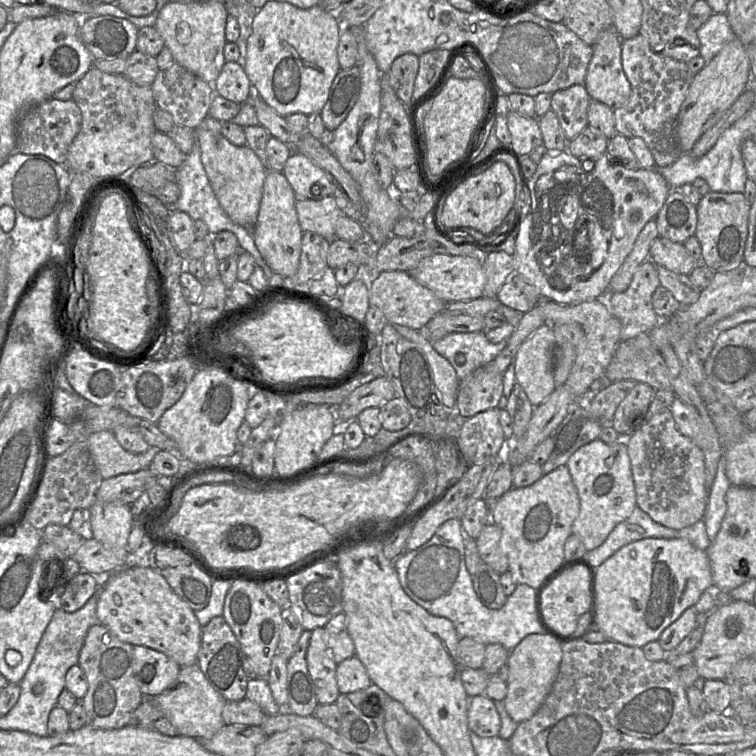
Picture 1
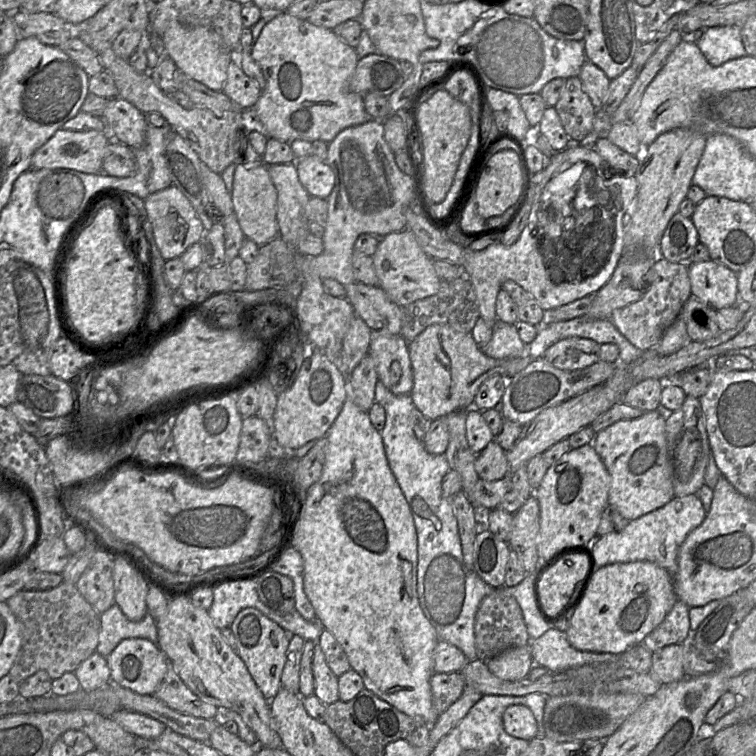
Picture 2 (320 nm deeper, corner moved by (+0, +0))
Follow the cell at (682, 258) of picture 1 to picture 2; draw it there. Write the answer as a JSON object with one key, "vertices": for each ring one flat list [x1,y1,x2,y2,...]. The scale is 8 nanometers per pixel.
{"vertices":[[711,259,688,262,691,297,714,309,729,308,740,302,737,273]]}

